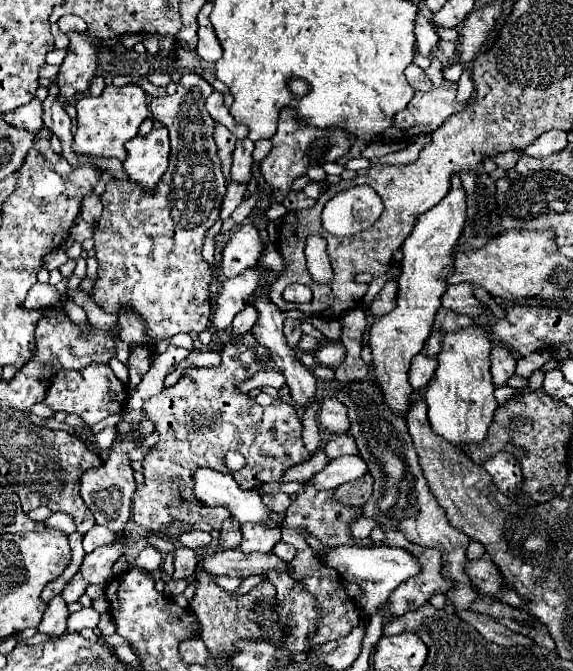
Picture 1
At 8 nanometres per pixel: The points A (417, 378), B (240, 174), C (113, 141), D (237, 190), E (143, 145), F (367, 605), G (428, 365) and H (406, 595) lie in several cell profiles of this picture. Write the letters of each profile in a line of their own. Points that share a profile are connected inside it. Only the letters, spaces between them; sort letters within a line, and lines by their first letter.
A G
B
C
D
E
F
H

